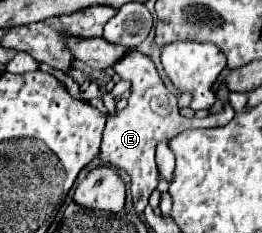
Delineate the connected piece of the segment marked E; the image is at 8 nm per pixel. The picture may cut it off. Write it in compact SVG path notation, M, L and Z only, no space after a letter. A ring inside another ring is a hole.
M128 50L114 66L114 72L122 78L128 80L130 86L130 96L128 96L128 106L124 110L118 110L116 116L108 116L106 128L104 128L104 138L102 138L102 148L100 148L100 160L124 174L130 176L130 194L132 202L138 214L144 212L148 206L148 196L156 190L158 186L158 166L156 166L156 146L162 140L168 140L188 128L212 128L212 126L224 126L234 118L234 110L224 106L220 114L206 116L206 118L184 118L180 116L178 110L178 98L166 90L162 84L154 62L144 56L138 50Z

